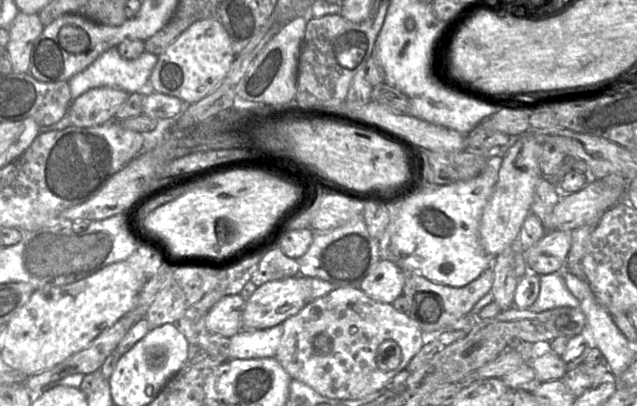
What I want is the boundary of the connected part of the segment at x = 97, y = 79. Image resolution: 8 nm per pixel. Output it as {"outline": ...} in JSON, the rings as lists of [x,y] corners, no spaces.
{"outline":[[[117,47],[103,52],[91,65],[68,80],[71,102],[92,88],[113,87],[137,92],[150,78],[158,55],[143,52],[134,60],[121,57]]]}

